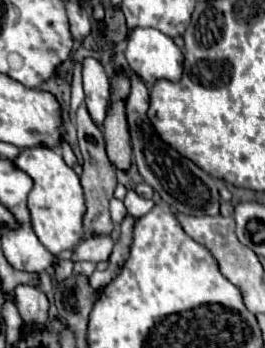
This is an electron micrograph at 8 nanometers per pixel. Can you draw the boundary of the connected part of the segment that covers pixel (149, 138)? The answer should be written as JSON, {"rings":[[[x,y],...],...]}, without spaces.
{"rings":[[[130,70],[130,98],[126,98],[126,120],[130,130],[132,156],[134,162],[138,164],[142,178],[174,210],[180,210],[190,216],[216,216],[220,210],[220,194],[214,178],[206,174],[202,168],[198,168],[192,160],[184,158],[170,144],[162,142],[162,138],[158,138],[158,132],[154,130],[148,118],[148,106],[150,106],[150,92],[142,82],[142,78]]]}

